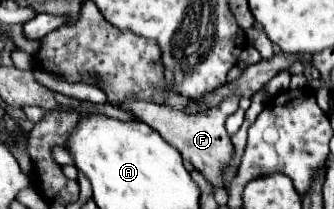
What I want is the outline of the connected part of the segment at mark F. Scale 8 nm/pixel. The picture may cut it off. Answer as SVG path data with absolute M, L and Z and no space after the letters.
M228 98L220 106L210 108L208 112L198 114L198 116L184 114L184 112L174 110L170 106L158 106L152 102L138 102L138 100L128 100L126 104L122 104L122 108L132 110L140 120L144 120L148 126L152 126L168 144L178 148L182 158L190 160L194 164L194 168L200 170L214 188L226 186L224 184L224 170L234 156L234 146L230 142L230 136L226 134L224 122L230 114L234 114L238 110L238 98Z

